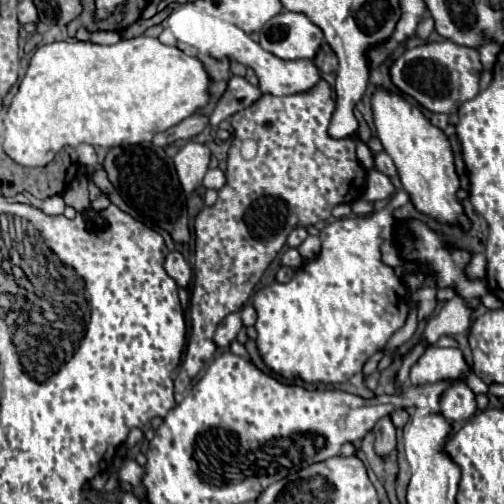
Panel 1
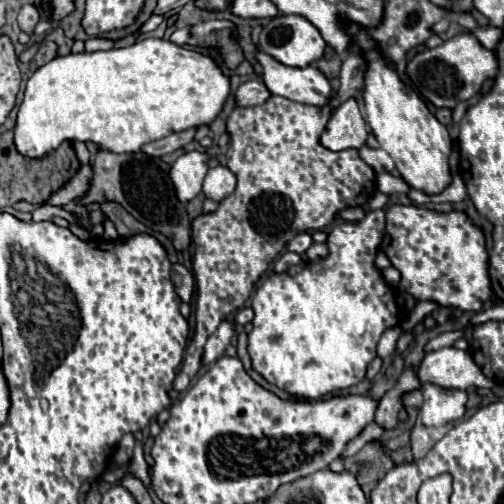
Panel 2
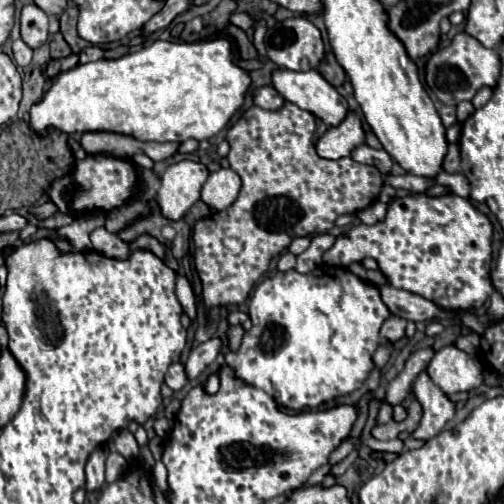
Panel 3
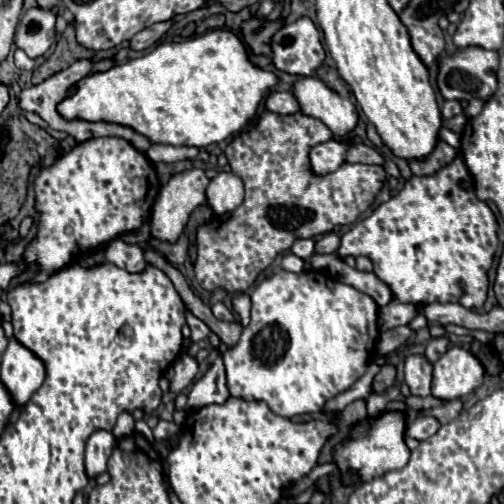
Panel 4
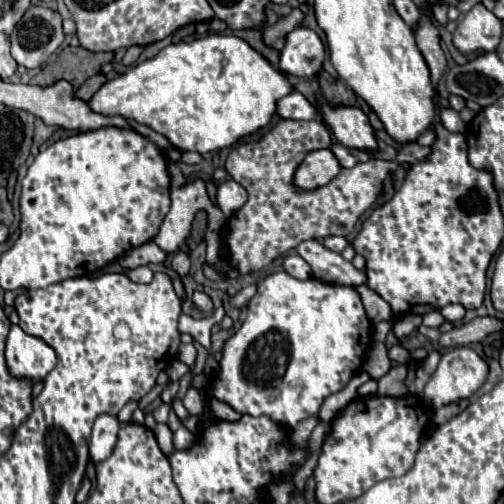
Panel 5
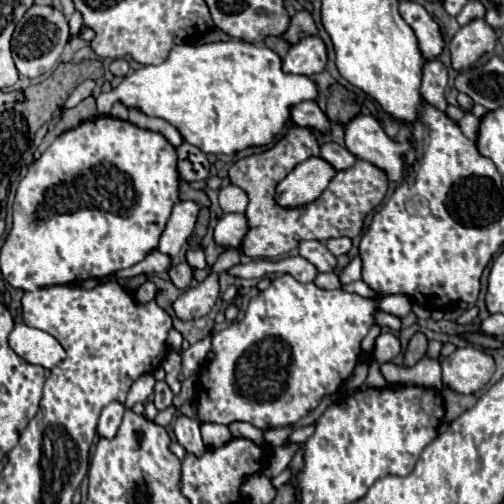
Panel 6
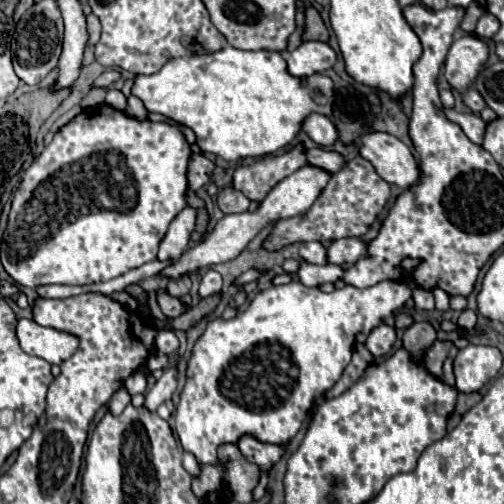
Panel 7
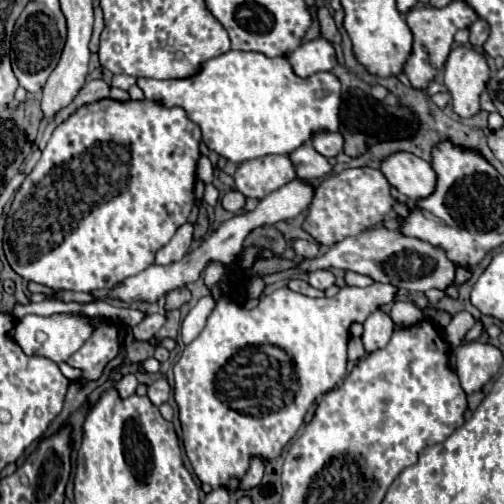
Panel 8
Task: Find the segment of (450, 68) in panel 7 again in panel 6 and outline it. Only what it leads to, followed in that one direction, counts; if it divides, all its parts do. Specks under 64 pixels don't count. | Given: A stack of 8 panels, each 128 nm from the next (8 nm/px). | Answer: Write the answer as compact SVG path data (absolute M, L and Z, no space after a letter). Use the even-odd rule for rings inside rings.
M476 18L462 26L450 42L452 66L456 70L472 66L482 54L488 54L496 46L496 30L482 18Z

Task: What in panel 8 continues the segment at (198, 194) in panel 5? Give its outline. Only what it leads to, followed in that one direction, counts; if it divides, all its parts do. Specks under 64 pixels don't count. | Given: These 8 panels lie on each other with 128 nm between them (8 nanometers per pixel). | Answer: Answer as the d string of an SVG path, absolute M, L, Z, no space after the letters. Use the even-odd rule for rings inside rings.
M186 222L176 230L172 240L158 250L156 264L170 264L180 260L190 250L190 244L192 244L192 224Z

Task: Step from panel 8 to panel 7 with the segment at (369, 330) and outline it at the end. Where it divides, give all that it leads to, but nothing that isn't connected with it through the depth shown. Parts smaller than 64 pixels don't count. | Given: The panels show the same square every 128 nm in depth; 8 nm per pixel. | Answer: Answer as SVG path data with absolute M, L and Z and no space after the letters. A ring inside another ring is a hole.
M380 324L378 328L374 328L366 340L366 348L370 350L370 354L378 360L378 358L386 358L392 352L392 346L396 342L396 332L392 326Z

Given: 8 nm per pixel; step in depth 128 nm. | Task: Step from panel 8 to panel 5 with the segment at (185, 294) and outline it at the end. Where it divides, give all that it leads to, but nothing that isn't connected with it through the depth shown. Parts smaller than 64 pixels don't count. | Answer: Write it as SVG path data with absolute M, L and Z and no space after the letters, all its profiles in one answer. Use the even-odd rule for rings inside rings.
M178 250L176 254L172 254L174 258L172 258L172 262L170 262L170 266L178 272L178 276L184 276L184 274L188 274L188 270L190 270L190 258L188 258L188 254L186 252L182 252L182 250Z

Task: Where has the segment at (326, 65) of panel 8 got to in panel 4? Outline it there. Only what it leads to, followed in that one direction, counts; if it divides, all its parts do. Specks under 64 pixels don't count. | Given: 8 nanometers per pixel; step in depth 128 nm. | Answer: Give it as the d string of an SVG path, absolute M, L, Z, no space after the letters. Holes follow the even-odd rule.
M310 18L284 24L272 36L272 62L278 70L294 76L310 76L324 62L320 32Z

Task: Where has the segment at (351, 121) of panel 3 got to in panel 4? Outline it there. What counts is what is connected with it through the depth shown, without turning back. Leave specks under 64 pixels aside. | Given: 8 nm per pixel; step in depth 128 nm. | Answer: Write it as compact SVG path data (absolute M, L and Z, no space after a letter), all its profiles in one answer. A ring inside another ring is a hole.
M336 138L314 146L310 150L310 160L312 160L314 172L316 174L334 172L346 160L346 150L348 150L348 142L336 140Z

